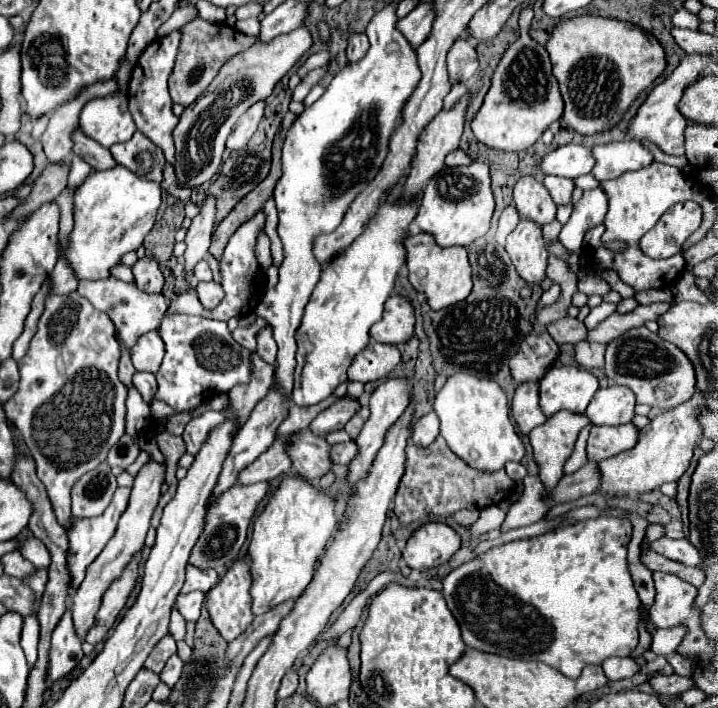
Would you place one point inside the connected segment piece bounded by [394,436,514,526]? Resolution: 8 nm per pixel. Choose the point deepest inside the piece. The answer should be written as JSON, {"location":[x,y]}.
{"location":[435,480]}

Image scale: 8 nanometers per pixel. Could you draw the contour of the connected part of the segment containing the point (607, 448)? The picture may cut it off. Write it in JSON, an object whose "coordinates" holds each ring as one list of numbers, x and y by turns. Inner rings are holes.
{"coordinates":[[634,424,624,426,592,426,588,438,588,458,602,462,624,450,630,450,638,440,638,428]]}

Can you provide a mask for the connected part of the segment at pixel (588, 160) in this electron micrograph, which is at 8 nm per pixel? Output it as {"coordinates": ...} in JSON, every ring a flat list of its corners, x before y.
{"coordinates":[[566,144,548,152,540,160,538,172,564,176,564,178,576,178,576,176,588,174,592,166,594,166,594,158,590,154,590,148,580,144]]}

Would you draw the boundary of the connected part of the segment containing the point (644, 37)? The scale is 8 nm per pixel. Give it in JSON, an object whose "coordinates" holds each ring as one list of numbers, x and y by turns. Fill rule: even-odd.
{"coordinates":[[576,16,562,20,550,32,546,50,566,104,562,118,572,130,584,136,614,128,638,94,666,70,666,54,662,44,646,30,622,20,598,16]]}

